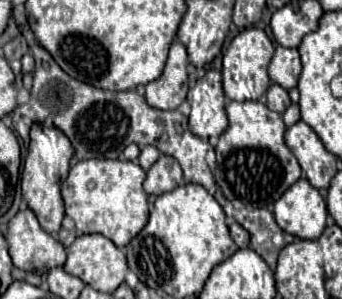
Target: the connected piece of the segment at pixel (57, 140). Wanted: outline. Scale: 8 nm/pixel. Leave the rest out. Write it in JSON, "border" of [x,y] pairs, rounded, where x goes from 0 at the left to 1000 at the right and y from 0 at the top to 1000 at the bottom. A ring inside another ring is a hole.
{"border":[[[99,415],[88,435],[88,495],[82,522],[70,542],[70,575],[64,575],[64,662],[76,669],[82,696],[105,716],[117,756],[164,789],[187,729],[187,682],[175,656],[175,615],[181,595],[193,595],[199,562],[205,562],[205,528],[216,522],[216,495],[205,488],[205,468],[158,421],[123,421]]]}

